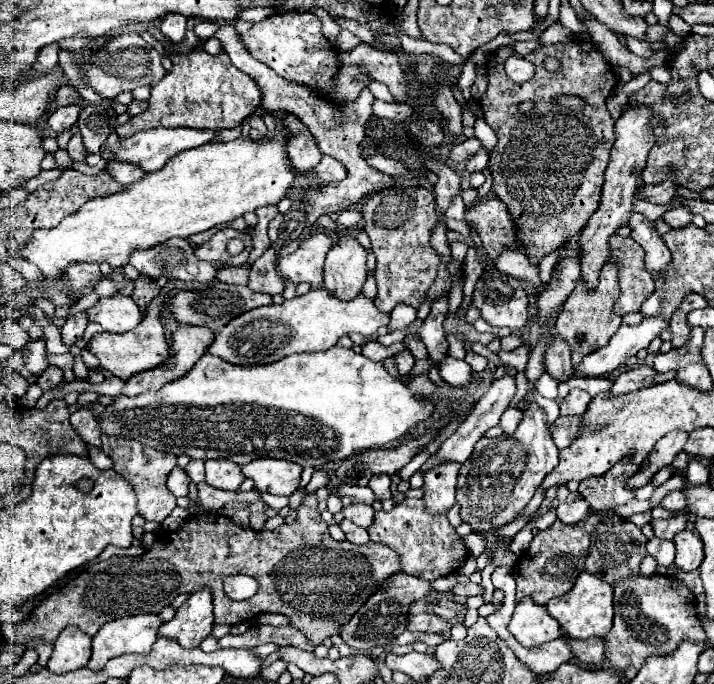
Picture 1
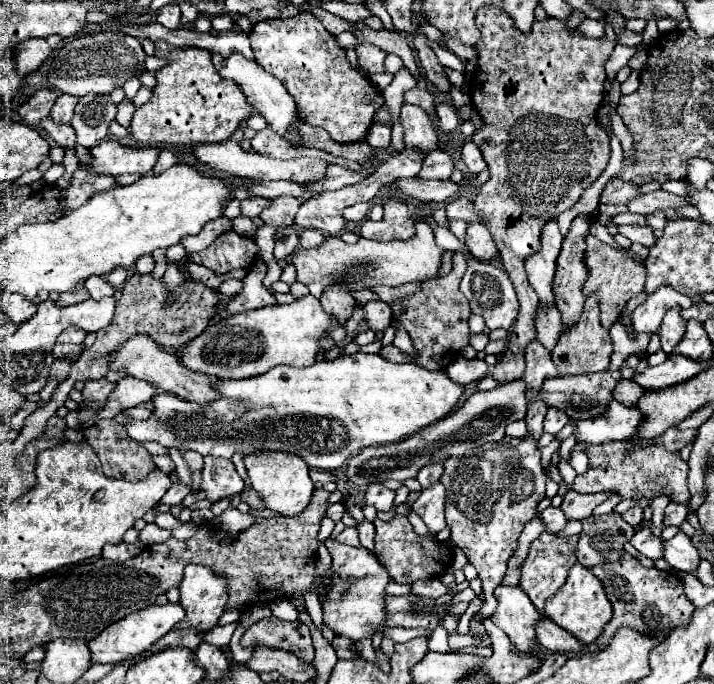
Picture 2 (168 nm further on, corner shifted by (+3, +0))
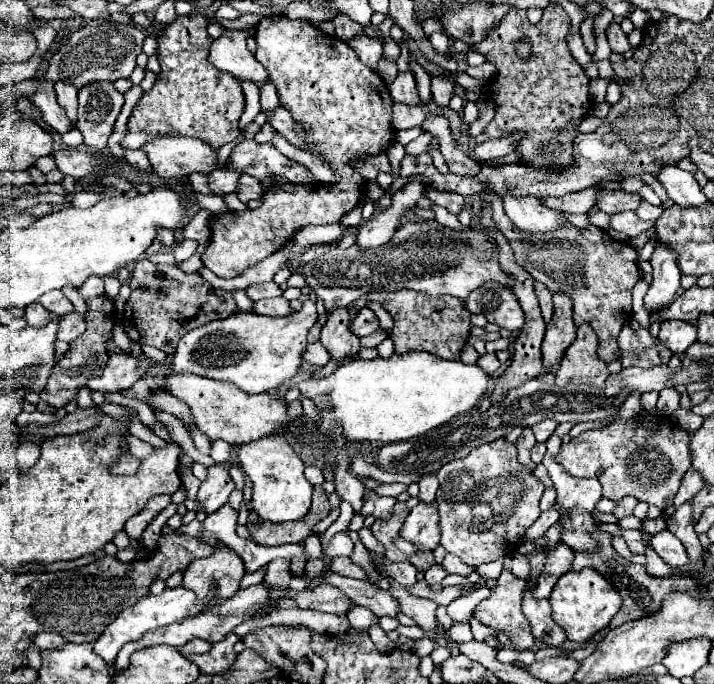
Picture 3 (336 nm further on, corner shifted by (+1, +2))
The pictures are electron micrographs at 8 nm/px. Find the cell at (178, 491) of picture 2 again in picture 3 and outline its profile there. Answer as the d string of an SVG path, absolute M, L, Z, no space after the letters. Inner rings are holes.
M167 494L151 498L151 502L147 502L147 506L145 506L135 518L131 518L131 520L125 524L125 532L129 534L129 538L139 540L141 534L143 534L143 530L145 530L145 526L147 526L167 504L171 504L171 496L167 496Z

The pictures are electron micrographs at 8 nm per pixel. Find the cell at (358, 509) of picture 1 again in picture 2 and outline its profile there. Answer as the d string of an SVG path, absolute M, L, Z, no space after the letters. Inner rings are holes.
M363 520L363 522L359 522L357 530L359 530L359 542L361 542L361 546L363 546L363 548L367 548L369 552L373 552L373 536L375 536L375 526L373 526L371 522Z

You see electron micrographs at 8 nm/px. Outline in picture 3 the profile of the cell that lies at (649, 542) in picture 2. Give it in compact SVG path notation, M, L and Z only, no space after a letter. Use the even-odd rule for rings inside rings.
M623 530L621 536L625 538L625 542L633 554L645 554L647 546L643 546L643 534L639 534L639 530Z

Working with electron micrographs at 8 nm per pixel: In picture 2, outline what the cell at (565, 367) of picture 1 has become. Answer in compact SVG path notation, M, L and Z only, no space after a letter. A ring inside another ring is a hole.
M547 304L547 306L541 306L539 310L541 314L537 316L537 340L547 346L549 350L555 348L555 342L559 340L559 334L561 334L561 314L557 312L557 308L553 304Z

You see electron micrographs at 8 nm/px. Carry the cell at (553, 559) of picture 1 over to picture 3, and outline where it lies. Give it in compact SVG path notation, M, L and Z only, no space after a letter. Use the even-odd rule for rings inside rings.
M559 542L555 548L549 548L545 554L547 554L547 562L545 562L537 582L531 586L531 592L535 594L535 600L549 598L549 594L551 594L555 582L559 580L559 576L563 576L565 572L571 570L573 556L575 556L575 552L571 548L567 548L563 542Z

